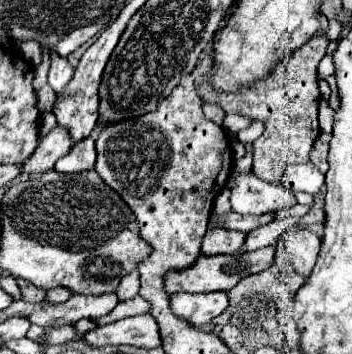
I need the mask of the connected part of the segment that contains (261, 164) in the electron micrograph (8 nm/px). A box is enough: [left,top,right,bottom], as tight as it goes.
[193,16,329,184]

